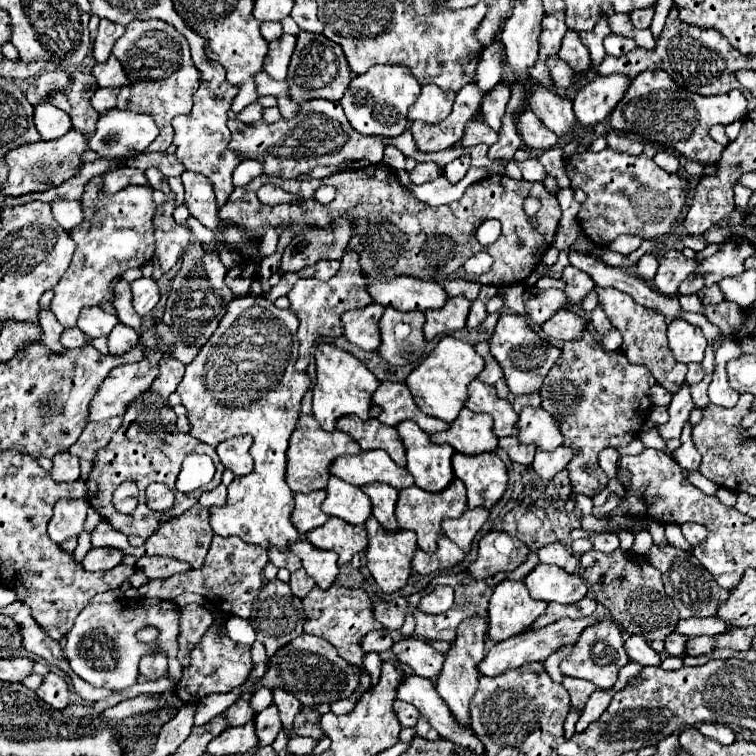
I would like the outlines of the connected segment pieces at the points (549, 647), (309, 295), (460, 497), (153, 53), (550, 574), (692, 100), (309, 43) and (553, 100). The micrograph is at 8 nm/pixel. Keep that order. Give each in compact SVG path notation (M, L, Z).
M595 615L593 617L585 617L585 619L559 619L547 627L541 627L541 629L529 629L529 631L523 631L507 641L501 641L501 643L495 643L487 657L483 659L479 671L481 675L489 675L489 677L495 677L495 675L501 675L509 669L517 669L529 661L545 661L553 651L561 649L563 645L569 645L569 643L575 643L579 633L583 631L583 627L589 627L591 623L595 623Z
M346 251L341 259L341 271L321 283L315 279L299 279L295 283L295 287L287 293L289 301L291 301L291 311L299 317L299 359L295 363L297 371L305 371L309 365L309 349L311 345L321 337L321 335L331 335L331 337L339 337L343 331L341 325L341 315L349 309L357 309L357 307L365 307L367 303L371 303L371 297L363 291L363 283L365 279L361 277L361 269L359 266L359 254L356 251Z
M453 479L449 487L445 487L439 493L427 493L415 485L399 491L399 499L395 505L395 517L399 523L399 529L411 529L417 535L417 545L423 551L435 551L435 543L441 533L441 521L445 517L459 517L467 509L467 497L465 497L465 487L463 481Z
M135 19L127 25L125 35L115 41L113 55L119 59L131 81L127 87L121 87L117 107L151 115L159 127L159 135L155 143L145 149L145 153L165 153L173 141L171 119L179 113L191 111L191 97L197 91L201 79L201 73L191 61L187 39L183 39L183 35L179 35L171 25L163 21Z
M539 563L525 579L529 595L541 601L555 601L555 603L575 603L585 597L587 583L577 573L567 573L555 565Z
M647 69L637 79L631 81L623 99L615 105L605 127L607 131L617 131L629 139L651 143L657 149L677 151L685 159L701 161L711 165L719 161L723 147L709 137L709 129L717 123L733 123L747 115L747 101L741 91L733 89L725 95L701 97L681 89L663 69Z
M299 33L297 45L289 63L289 75L287 75L289 91L293 101L305 101L305 99L329 99L339 101L343 99L349 83L351 83L351 69L347 65L347 59L343 55L343 49L329 41L325 35L317 33Z
M535 85L535 91L531 91L527 105L557 137L571 137L577 119L573 115L573 103L569 99L563 99L549 89Z

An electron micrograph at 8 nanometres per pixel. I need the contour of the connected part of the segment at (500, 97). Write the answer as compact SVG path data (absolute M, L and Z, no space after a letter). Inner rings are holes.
M503 81L497 83L483 99L483 113L485 113L485 123L489 127L493 127L495 131L499 131L499 123L501 123L501 115L503 115L503 107L507 105L507 99L511 95L509 85L505 85Z

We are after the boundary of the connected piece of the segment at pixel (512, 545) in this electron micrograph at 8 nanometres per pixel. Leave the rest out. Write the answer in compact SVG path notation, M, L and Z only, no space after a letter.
M489 531L481 537L477 559L469 563L467 573L475 581L483 581L487 577L493 577L499 571L517 569L527 557L527 553L529 553L529 547L523 541L503 531Z

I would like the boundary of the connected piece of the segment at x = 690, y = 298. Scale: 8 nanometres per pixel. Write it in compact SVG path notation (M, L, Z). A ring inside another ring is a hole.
M683 295L683 297L679 297L679 301L681 301L683 311L703 313L703 305L701 305L701 301L699 301L699 297L697 297L697 295Z

